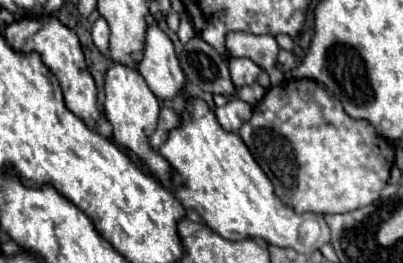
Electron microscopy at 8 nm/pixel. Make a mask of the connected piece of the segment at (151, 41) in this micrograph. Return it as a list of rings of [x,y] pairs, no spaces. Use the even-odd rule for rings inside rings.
[[[159,26],[147,30],[145,56],[139,62],[137,70],[149,84],[157,100],[173,100],[185,86],[185,74],[179,66],[171,40],[165,36]]]

